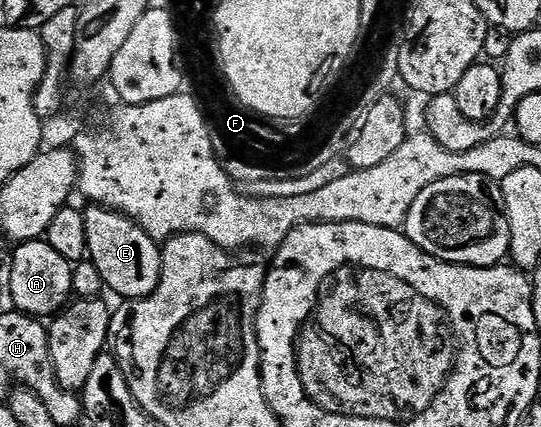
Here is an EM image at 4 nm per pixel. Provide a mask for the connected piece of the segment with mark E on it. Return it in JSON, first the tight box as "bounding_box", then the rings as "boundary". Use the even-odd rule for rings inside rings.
{"bounding_box":[83,204,163,299],"boundary":[[[92,204],[90,208],[83,213],[87,257],[95,264],[97,271],[101,271],[104,286],[108,290],[112,289],[119,299],[153,295],[153,291],[157,291],[163,270],[160,242],[154,241],[136,221],[130,221],[116,209],[105,209],[96,204]]]}

